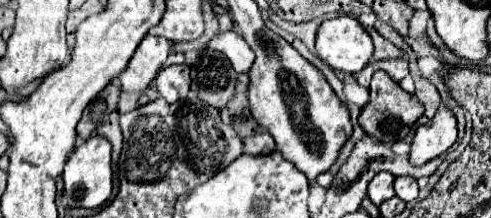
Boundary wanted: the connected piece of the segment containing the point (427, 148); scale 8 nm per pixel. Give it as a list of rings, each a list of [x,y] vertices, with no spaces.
[[[442,107],[436,111],[432,121],[420,125],[412,139],[410,165],[424,165],[434,157],[446,153],[456,141],[456,117],[450,109]]]

